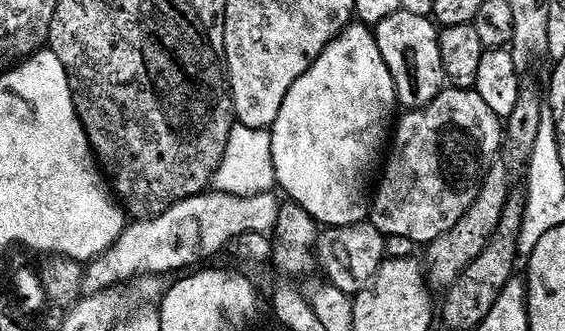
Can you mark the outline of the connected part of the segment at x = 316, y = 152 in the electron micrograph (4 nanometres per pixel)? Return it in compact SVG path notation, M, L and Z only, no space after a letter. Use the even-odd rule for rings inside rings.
M352 22L334 40L328 42L325 51L293 82L269 129L278 187L283 187L291 195L288 196L290 203L300 204L316 224L327 228L351 228L368 219L371 175L374 174L375 167L376 172L380 167L381 157L388 147L389 137L397 120L395 84L377 84L375 76L383 72L379 64L383 55L375 40L374 31L367 27L366 23ZM359 159L367 161L359 164Z

